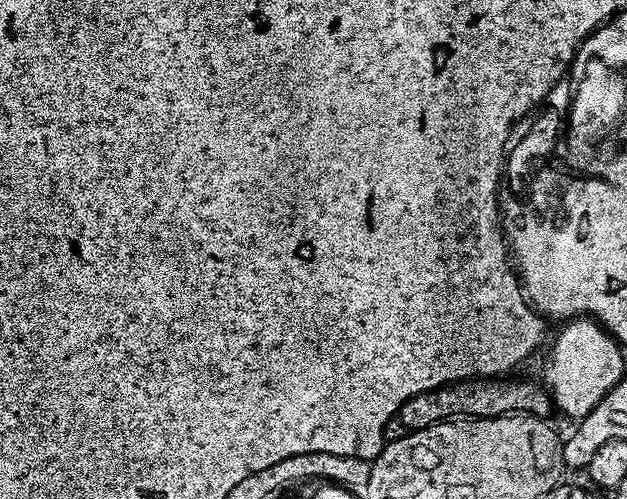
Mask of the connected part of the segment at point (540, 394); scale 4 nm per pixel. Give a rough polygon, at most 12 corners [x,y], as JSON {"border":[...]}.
{"border":[[469,378],[406,400],[410,432],[454,418],[551,419],[539,381]]}

